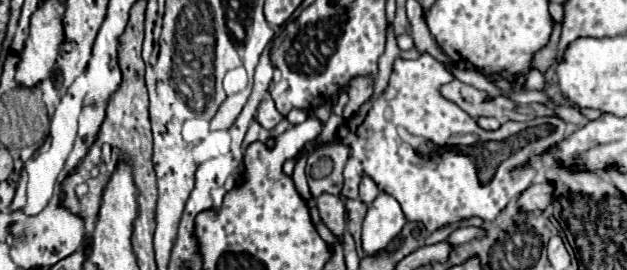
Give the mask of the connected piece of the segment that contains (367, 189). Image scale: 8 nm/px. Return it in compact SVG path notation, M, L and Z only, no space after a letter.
M362 178L362 182L360 182L360 200L364 202L364 204L370 204L376 196L380 194L380 190L378 190L378 186L374 184L374 180L372 178Z

